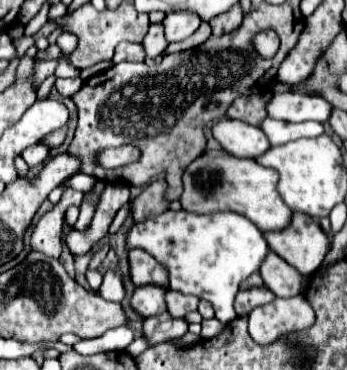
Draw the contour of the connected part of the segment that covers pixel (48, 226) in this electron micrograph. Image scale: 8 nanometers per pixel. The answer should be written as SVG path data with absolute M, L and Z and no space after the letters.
M67 189L61 201L39 219L39 223L35 225L31 233L31 247L35 251L45 253L55 259L60 257L63 249L61 247L61 227L65 221L65 211L69 205L79 205L81 199L83 199L81 191Z

